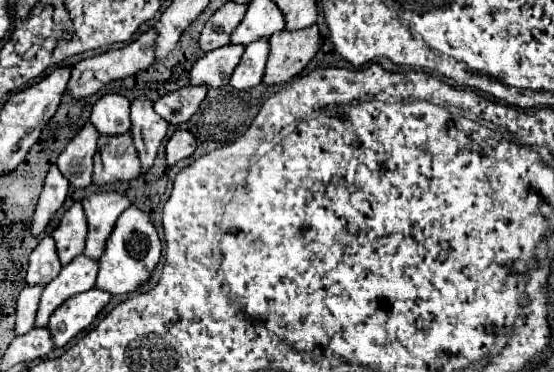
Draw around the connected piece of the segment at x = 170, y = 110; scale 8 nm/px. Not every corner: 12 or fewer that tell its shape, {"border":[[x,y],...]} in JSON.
{"border":[[185,86],[165,94],[153,108],[181,126],[199,110],[205,88]]}

